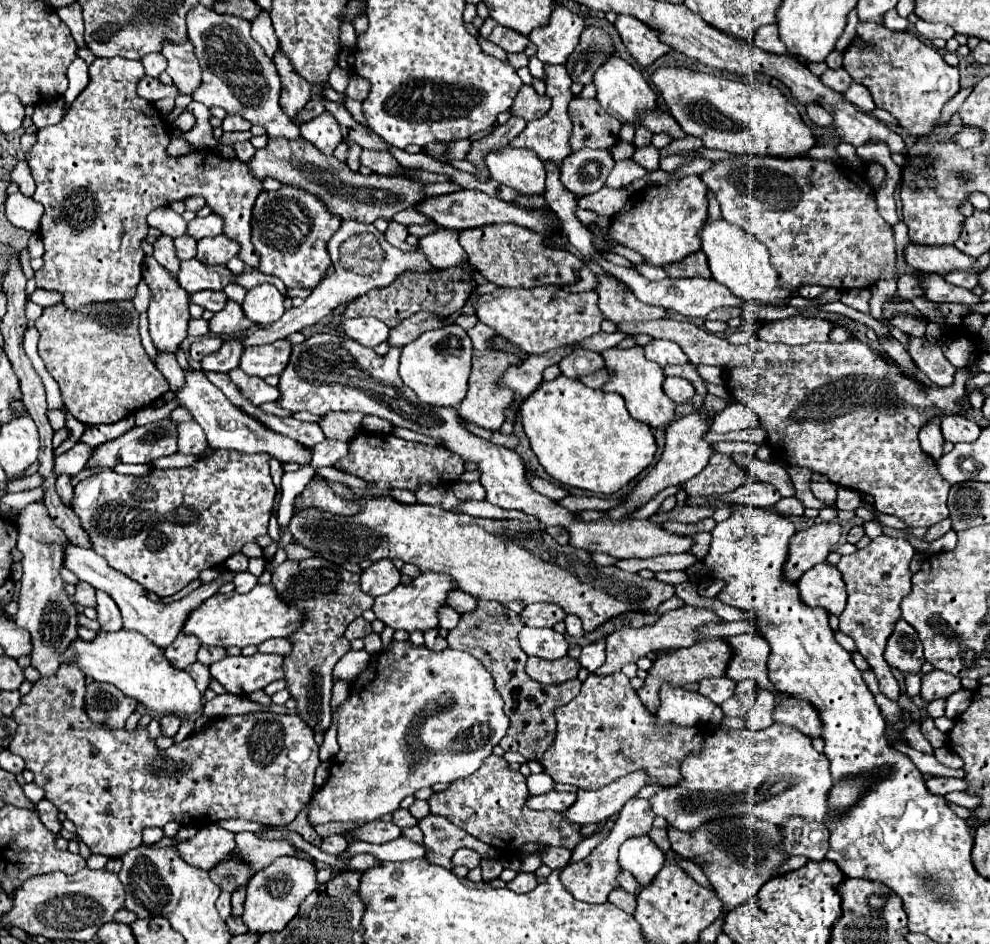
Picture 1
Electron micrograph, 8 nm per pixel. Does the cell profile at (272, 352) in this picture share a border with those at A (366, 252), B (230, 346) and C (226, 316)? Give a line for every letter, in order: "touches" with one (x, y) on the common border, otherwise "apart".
A: touches (266, 343)
B: touches (241, 356)
C: apart

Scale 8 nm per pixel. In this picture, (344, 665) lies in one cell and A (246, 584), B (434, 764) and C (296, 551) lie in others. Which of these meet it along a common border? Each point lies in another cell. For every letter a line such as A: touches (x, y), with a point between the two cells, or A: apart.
A: apart
B: touches (361, 670)
C: apart

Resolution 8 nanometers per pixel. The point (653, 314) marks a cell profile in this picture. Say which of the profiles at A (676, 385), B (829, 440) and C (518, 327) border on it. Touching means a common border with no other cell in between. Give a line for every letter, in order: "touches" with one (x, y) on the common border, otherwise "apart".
A: apart
B: touches (642, 321)
C: touches (598, 305)

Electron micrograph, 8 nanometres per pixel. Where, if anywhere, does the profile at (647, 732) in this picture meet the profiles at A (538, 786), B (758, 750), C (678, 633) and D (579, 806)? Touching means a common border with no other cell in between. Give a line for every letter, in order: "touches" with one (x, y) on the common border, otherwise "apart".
A: touches (549, 775)
B: touches (684, 759)
C: touches (607, 674)
D: touches (618, 778)

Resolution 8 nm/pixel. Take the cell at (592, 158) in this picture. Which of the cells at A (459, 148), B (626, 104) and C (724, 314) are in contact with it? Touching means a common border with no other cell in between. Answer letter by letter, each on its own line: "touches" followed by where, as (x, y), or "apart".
A: apart
B: apart
C: apart

